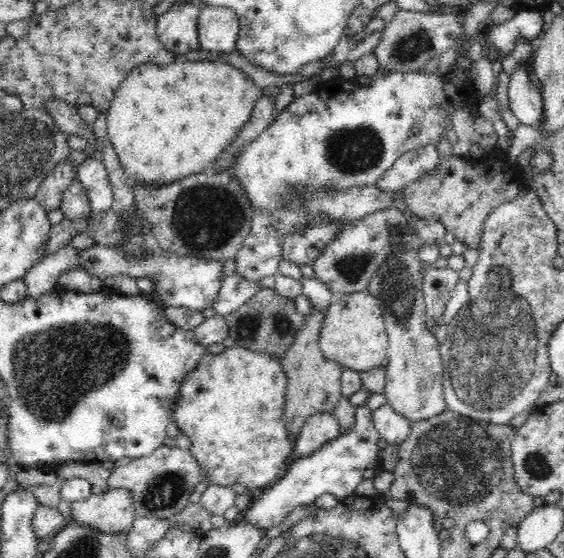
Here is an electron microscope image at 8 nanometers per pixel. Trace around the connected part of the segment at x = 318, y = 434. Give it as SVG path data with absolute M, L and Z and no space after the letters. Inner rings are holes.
M332 413L312 414L304 423L303 430L297 438L295 450L304 457L310 456L316 450L320 450L326 442L338 438L341 432L340 423Z

